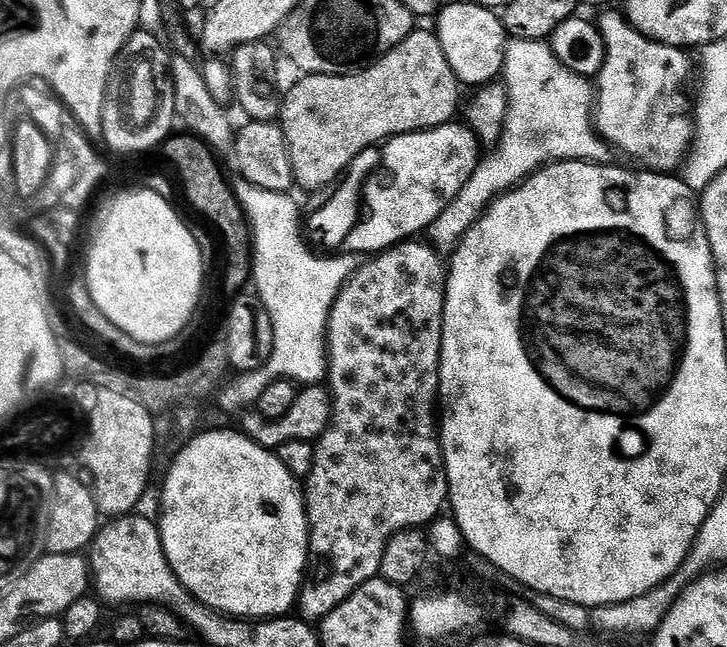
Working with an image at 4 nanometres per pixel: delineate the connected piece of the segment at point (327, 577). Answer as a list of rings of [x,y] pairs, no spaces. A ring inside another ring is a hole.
[[[413,238],[393,248],[365,259],[352,277],[344,284],[343,290],[332,307],[328,319],[328,375],[326,387],[332,398],[332,417],[320,439],[315,441],[314,470],[310,470],[306,481],[306,503],[308,506],[308,570],[304,587],[300,589],[298,616],[301,620],[319,622],[325,620],[358,586],[370,582],[380,575],[382,556],[386,546],[395,535],[408,529],[423,529],[445,511],[449,503],[448,475],[444,469],[444,449],[440,447],[438,431],[438,393],[440,391],[440,351],[444,329],[444,303],[448,293],[448,268],[439,251],[431,243],[419,244]]]

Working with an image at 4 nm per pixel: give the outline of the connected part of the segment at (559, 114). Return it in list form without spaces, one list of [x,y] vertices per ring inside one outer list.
[[[513,40],[504,45],[504,71],[502,83],[508,89],[508,113],[504,119],[504,133],[494,152],[476,165],[474,174],[462,186],[458,198],[434,218],[430,229],[430,240],[437,249],[455,249],[464,235],[480,220],[480,215],[489,204],[506,192],[524,183],[532,173],[543,168],[545,164],[561,160],[587,160],[593,164],[609,163],[609,145],[600,139],[594,127],[594,88],[589,77],[579,76],[568,69],[554,54],[548,40]]]

